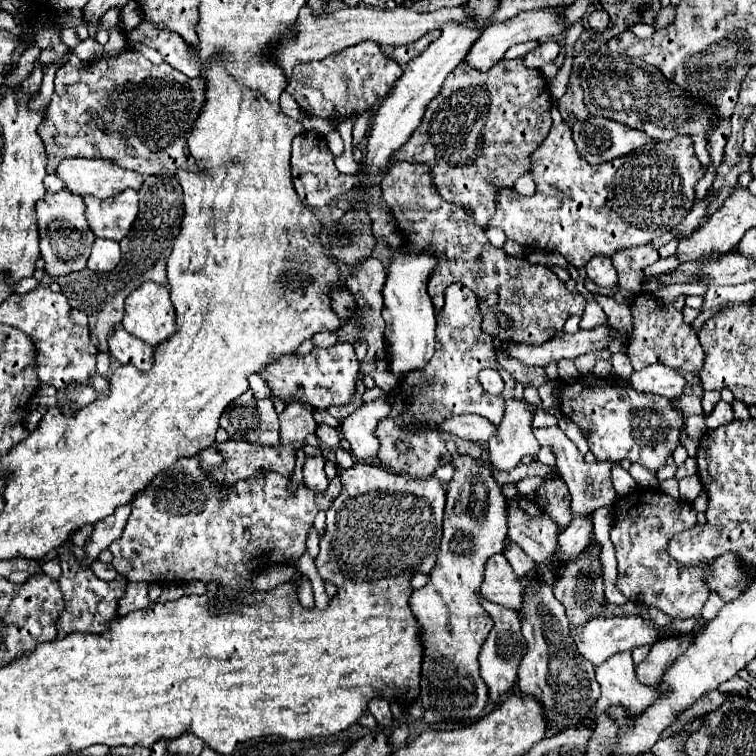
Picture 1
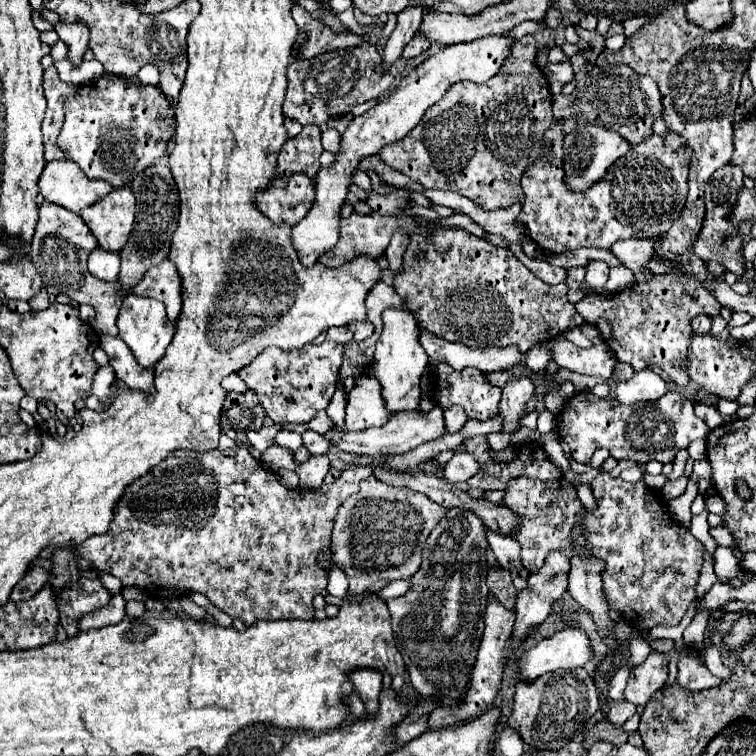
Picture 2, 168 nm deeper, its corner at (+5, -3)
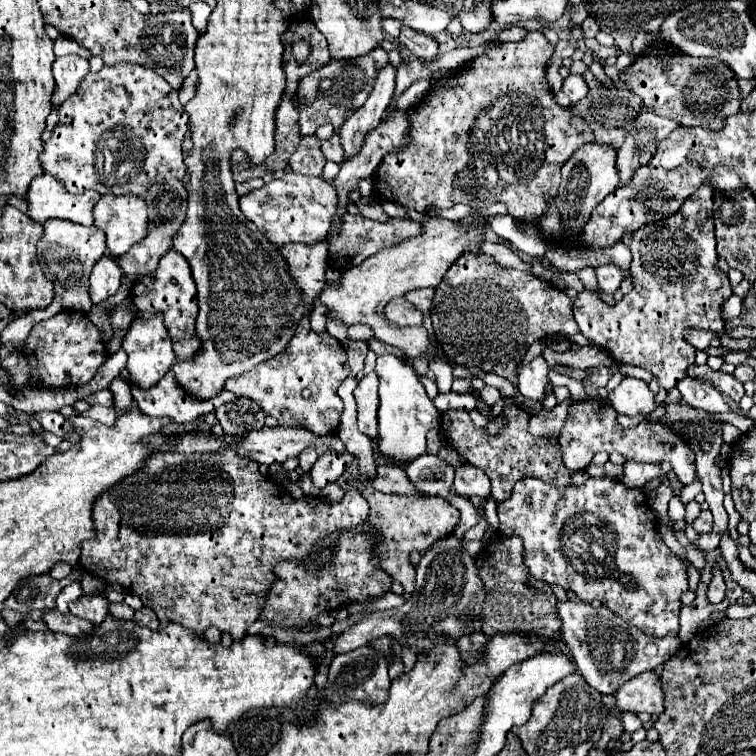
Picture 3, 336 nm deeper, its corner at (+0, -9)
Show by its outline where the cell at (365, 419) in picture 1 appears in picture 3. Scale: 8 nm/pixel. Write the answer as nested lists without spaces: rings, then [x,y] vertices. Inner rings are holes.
[[[374,372],[358,382],[354,398],[358,404],[358,430],[374,440],[378,434],[378,378]]]

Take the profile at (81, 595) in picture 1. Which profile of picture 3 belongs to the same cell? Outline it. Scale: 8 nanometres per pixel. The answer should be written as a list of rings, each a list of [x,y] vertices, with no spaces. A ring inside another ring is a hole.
[[[88,594],[88,596],[80,596],[76,600],[72,600],[68,604],[70,612],[78,618],[90,620],[92,624],[100,624],[104,622],[104,618],[108,616],[108,606],[110,602],[106,600],[104,594]]]

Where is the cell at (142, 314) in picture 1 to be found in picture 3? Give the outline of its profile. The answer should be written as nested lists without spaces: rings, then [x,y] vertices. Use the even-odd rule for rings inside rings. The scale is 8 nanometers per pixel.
[[[158,312],[154,316],[150,316],[148,320],[144,318],[136,318],[132,320],[128,334],[122,340],[122,348],[128,354],[128,372],[130,372],[130,382],[138,384],[138,386],[154,386],[172,366],[172,362],[176,360],[176,354],[172,350],[172,342],[168,336],[168,330],[164,326],[164,314]]]

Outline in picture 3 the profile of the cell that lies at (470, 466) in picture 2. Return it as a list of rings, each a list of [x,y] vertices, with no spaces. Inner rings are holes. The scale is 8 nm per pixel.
[[[462,464],[456,470],[454,478],[454,492],[464,498],[472,496],[490,496],[490,478],[484,474],[484,470],[472,466],[472,464]]]

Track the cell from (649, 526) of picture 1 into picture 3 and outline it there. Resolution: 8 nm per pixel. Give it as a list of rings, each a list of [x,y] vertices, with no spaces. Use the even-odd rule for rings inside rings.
[[[522,478],[514,484],[512,496],[498,504],[498,518],[500,534],[516,534],[522,538],[524,564],[534,578],[558,584],[564,590],[570,588],[584,602],[600,600],[616,616],[648,636],[678,636],[680,596],[688,590],[688,568],[684,560],[664,544],[658,520],[646,500],[640,498],[640,488],[630,490],[620,480],[610,478],[590,478],[580,488],[556,488],[536,478]]]

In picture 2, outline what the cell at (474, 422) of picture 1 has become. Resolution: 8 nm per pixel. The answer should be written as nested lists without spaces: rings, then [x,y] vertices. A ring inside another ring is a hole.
[[[435,406],[433,410],[419,414],[419,412],[399,412],[389,418],[389,422],[381,428],[367,428],[363,432],[347,432],[347,430],[329,430],[323,436],[329,440],[331,446],[349,452],[349,454],[361,454],[361,456],[395,456],[395,454],[405,454],[413,448],[417,448],[423,442],[435,440],[445,434],[445,424],[443,424],[443,410]]]

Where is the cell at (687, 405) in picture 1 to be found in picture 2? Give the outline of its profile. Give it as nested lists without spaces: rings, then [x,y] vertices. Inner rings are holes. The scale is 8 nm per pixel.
[[[695,404],[695,414],[697,414],[711,430],[715,430],[719,424],[723,424],[723,418],[721,418],[719,410],[713,408],[713,406],[707,406],[707,404]]]

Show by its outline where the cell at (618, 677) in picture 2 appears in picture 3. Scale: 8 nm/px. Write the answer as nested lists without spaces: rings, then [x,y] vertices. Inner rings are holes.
[[[624,712],[624,714],[622,714],[622,724],[624,730],[626,730],[626,732],[630,732],[630,734],[632,734],[634,730],[642,728],[642,722],[640,722],[640,720],[638,720],[638,716],[636,716],[636,714],[632,714],[632,712]]]

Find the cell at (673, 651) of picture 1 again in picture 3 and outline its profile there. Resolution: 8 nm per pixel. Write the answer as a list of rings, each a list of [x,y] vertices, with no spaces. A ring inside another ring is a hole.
[[[652,670],[628,680],[616,692],[616,704],[620,710],[630,710],[634,714],[640,714],[640,712],[662,714],[664,692],[662,692],[660,676]]]

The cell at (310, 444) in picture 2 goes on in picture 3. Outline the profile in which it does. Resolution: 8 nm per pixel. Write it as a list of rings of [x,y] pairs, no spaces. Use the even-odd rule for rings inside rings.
[[[312,448],[312,450],[304,450],[304,452],[300,452],[300,468],[304,470],[304,472],[308,472],[310,468],[312,468],[312,464],[318,460],[318,454],[316,454],[316,450]]]

